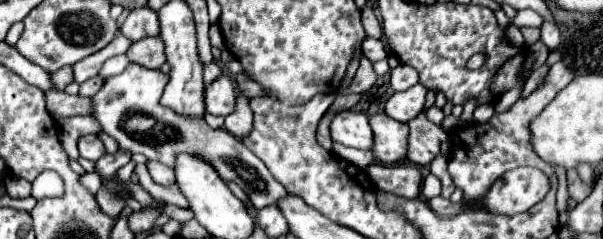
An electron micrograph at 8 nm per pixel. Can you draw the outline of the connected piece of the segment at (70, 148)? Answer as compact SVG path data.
M74 115L74 117L68 117L68 119L58 119L60 123L60 141L62 141L62 147L64 151L68 153L70 159L78 159L80 153L78 153L78 137L82 135L88 135L88 133L100 133L100 125L94 123L88 115Z

